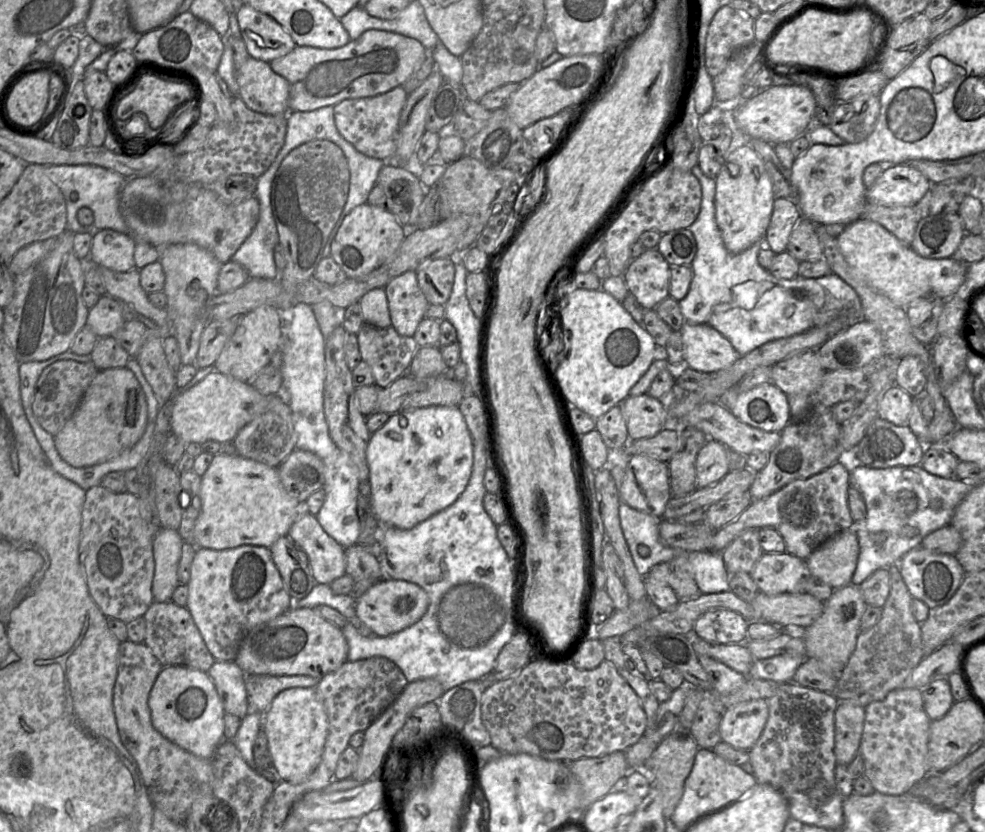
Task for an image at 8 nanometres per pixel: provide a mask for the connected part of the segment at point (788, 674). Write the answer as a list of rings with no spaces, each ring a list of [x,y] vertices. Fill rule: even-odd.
[[[781,654],[766,659],[754,660],[750,676],[777,683],[793,682],[793,676],[806,656]]]

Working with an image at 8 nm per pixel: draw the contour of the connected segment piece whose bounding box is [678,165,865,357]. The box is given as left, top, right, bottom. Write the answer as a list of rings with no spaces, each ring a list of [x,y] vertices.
[[[695,165],[691,172],[701,185],[702,202],[697,219],[688,228],[696,241],[696,255],[691,263],[692,281],[687,295],[678,301],[686,322],[713,327],[730,341],[742,357],[770,341],[788,338],[823,326],[838,315],[849,318],[849,326],[865,320],[858,294],[835,273],[820,278],[777,279],[758,263],[758,253],[764,247],[763,239],[739,254],[729,252],[724,245],[715,218],[716,181],[706,176],[699,165]]]

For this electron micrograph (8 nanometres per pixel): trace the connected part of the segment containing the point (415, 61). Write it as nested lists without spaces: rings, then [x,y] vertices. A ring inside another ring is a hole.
[[[367,30],[358,39],[335,49],[296,46],[287,55],[270,62],[271,69],[290,84],[289,111],[312,111],[334,106],[345,99],[373,97],[401,86],[415,72],[426,57],[426,48],[416,39],[381,30]]]

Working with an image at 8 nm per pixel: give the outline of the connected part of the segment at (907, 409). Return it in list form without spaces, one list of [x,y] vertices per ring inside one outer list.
[[[894,385],[886,391],[880,405],[880,418],[896,426],[908,425],[914,398],[902,388]]]

